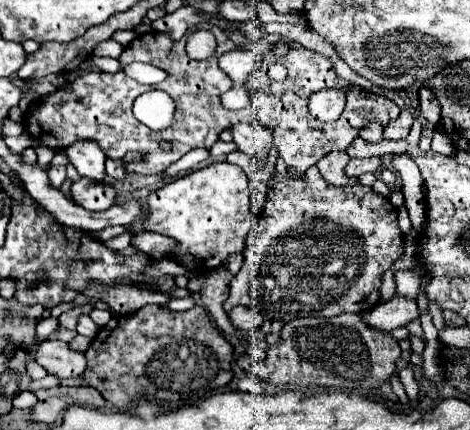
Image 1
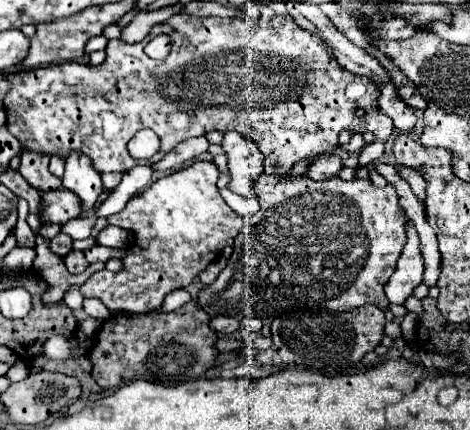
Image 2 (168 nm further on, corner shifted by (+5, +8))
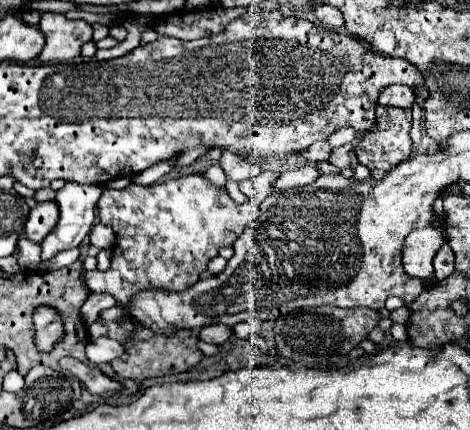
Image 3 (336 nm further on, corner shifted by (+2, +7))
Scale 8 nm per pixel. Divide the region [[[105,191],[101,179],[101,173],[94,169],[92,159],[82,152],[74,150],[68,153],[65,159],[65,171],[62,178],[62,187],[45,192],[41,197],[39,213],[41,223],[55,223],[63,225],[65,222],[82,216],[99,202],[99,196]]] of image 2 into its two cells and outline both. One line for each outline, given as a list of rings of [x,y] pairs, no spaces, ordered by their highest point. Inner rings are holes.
[[[78,150],[69,152],[65,159],[62,187],[82,199],[83,212],[96,206],[99,196],[105,191],[101,173],[94,169],[92,159]]]
[[[64,187],[45,192],[39,206],[41,223],[63,225],[83,214],[83,202],[76,193]]]

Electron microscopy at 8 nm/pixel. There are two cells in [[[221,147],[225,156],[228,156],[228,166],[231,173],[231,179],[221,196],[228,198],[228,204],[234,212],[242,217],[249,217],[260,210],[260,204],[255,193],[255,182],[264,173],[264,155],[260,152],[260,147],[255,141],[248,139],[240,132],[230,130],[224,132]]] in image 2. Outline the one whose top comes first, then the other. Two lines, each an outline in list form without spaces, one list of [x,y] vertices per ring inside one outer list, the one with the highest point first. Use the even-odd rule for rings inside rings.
[[[224,132],[221,147],[228,156],[231,179],[227,188],[243,196],[255,197],[255,182],[264,173],[264,155],[255,141],[240,132]]]
[[[226,188],[226,192],[222,192],[224,198],[228,198],[228,204],[234,212],[238,213],[242,217],[249,217],[256,214],[260,210],[260,204],[257,197],[243,196],[237,192],[230,191]]]

